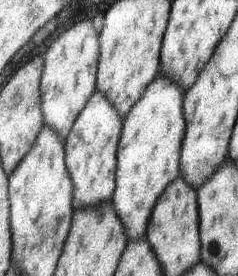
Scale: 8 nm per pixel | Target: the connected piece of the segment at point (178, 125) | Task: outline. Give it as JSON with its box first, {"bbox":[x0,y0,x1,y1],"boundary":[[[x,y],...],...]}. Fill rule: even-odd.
{"bbox":[113,71,187,241],"boundary":[[[161,71],[125,119],[119,144],[118,181],[113,202],[119,218],[126,223],[129,241],[147,235],[155,204],[162,197],[163,190],[180,176],[183,138],[187,132],[186,96],[183,86]]]}

